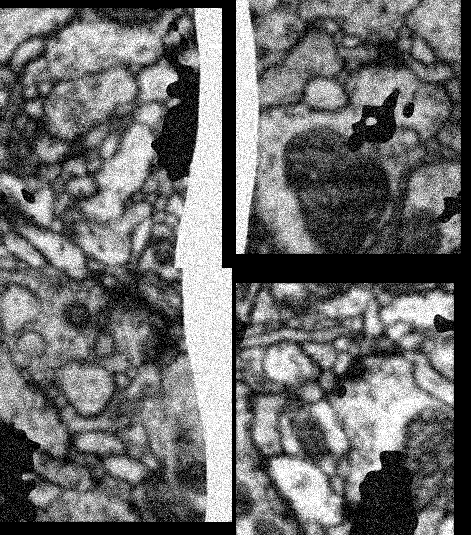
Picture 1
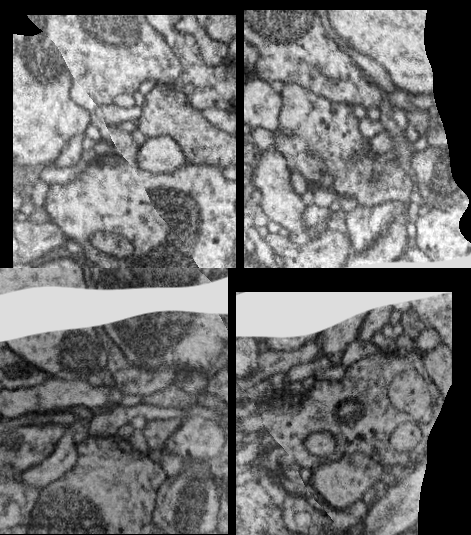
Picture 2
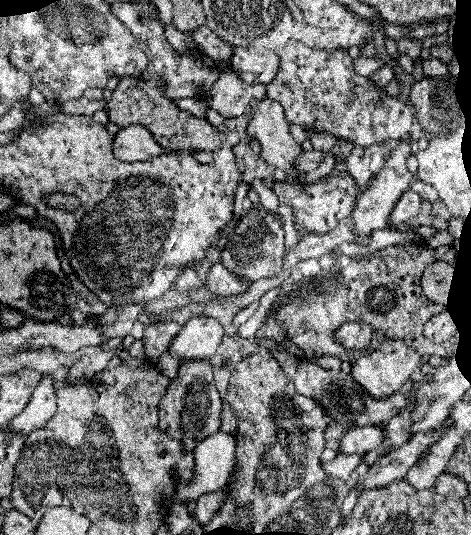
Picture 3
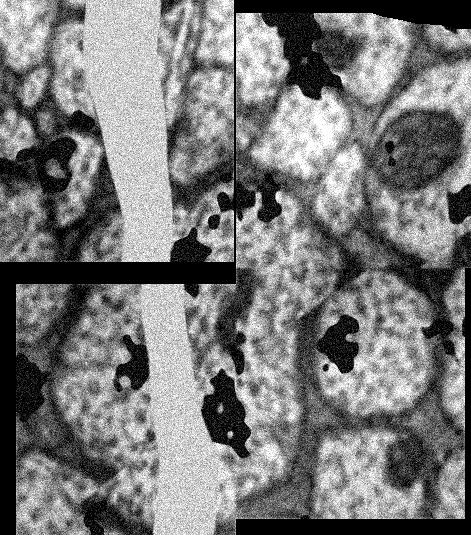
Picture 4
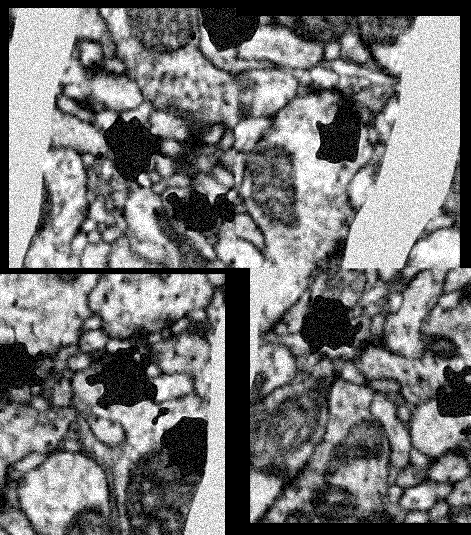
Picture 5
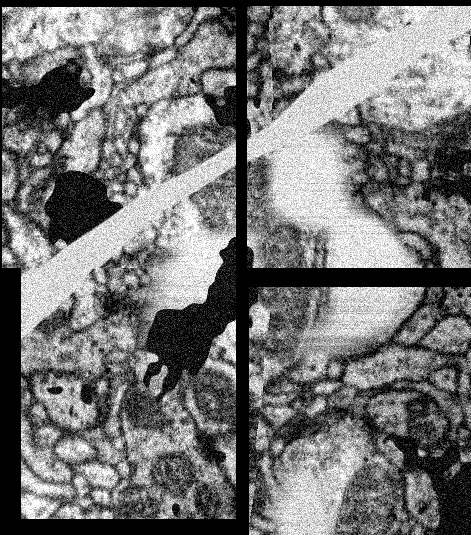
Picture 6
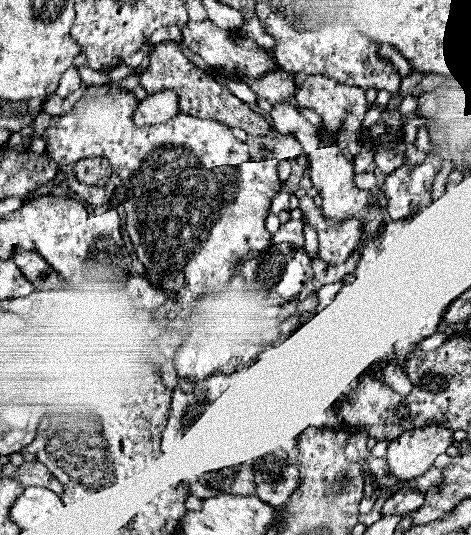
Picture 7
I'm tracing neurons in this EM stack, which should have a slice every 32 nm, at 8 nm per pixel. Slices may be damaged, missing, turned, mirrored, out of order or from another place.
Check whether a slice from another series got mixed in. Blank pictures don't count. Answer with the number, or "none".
4

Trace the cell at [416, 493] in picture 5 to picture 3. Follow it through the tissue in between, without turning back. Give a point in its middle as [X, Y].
[344, 466]

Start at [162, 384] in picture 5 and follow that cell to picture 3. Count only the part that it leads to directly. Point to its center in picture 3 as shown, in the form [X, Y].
[133, 144]

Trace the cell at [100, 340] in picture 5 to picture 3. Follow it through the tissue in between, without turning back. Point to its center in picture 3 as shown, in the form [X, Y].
[13, 120]

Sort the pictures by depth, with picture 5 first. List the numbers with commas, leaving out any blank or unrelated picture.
5, 6, 7, 1, 2, 3

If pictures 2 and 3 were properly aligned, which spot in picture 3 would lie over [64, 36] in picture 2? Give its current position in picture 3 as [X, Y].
[29, 36]

